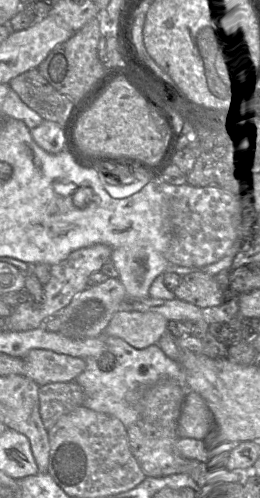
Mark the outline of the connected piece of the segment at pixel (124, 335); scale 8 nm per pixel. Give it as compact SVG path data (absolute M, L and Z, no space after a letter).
M119 310L116 312L103 335L121 338L137 349L157 344L168 331L169 320L155 312Z

